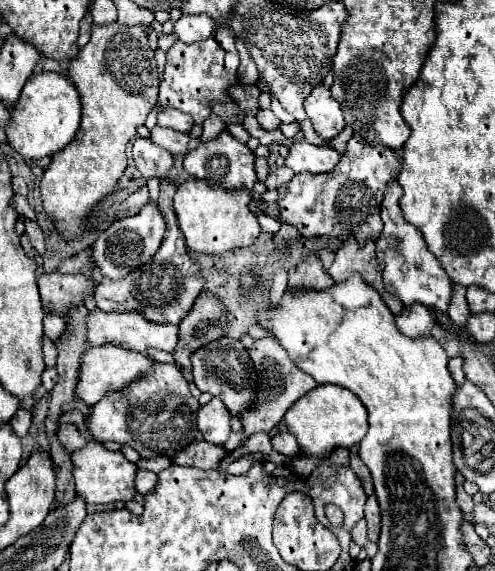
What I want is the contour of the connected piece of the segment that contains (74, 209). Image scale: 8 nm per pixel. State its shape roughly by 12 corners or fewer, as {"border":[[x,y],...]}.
{"border":[[94,24],[70,60],[76,138],[40,182],[64,240],[118,190],[160,84],[144,24]]}

